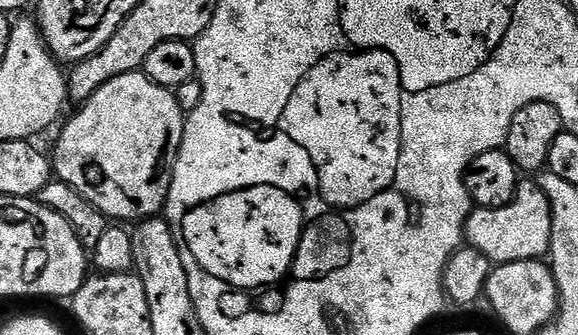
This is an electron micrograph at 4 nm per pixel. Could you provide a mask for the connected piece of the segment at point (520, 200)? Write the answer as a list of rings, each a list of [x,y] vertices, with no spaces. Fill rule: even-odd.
[[[525,178],[518,183],[517,196],[507,206],[474,207],[473,211],[469,213],[469,221],[465,224],[464,235],[471,247],[482,252],[494,265],[510,264],[520,260],[541,260],[549,256],[551,220],[551,202],[547,200],[547,195],[537,185],[536,179]]]

